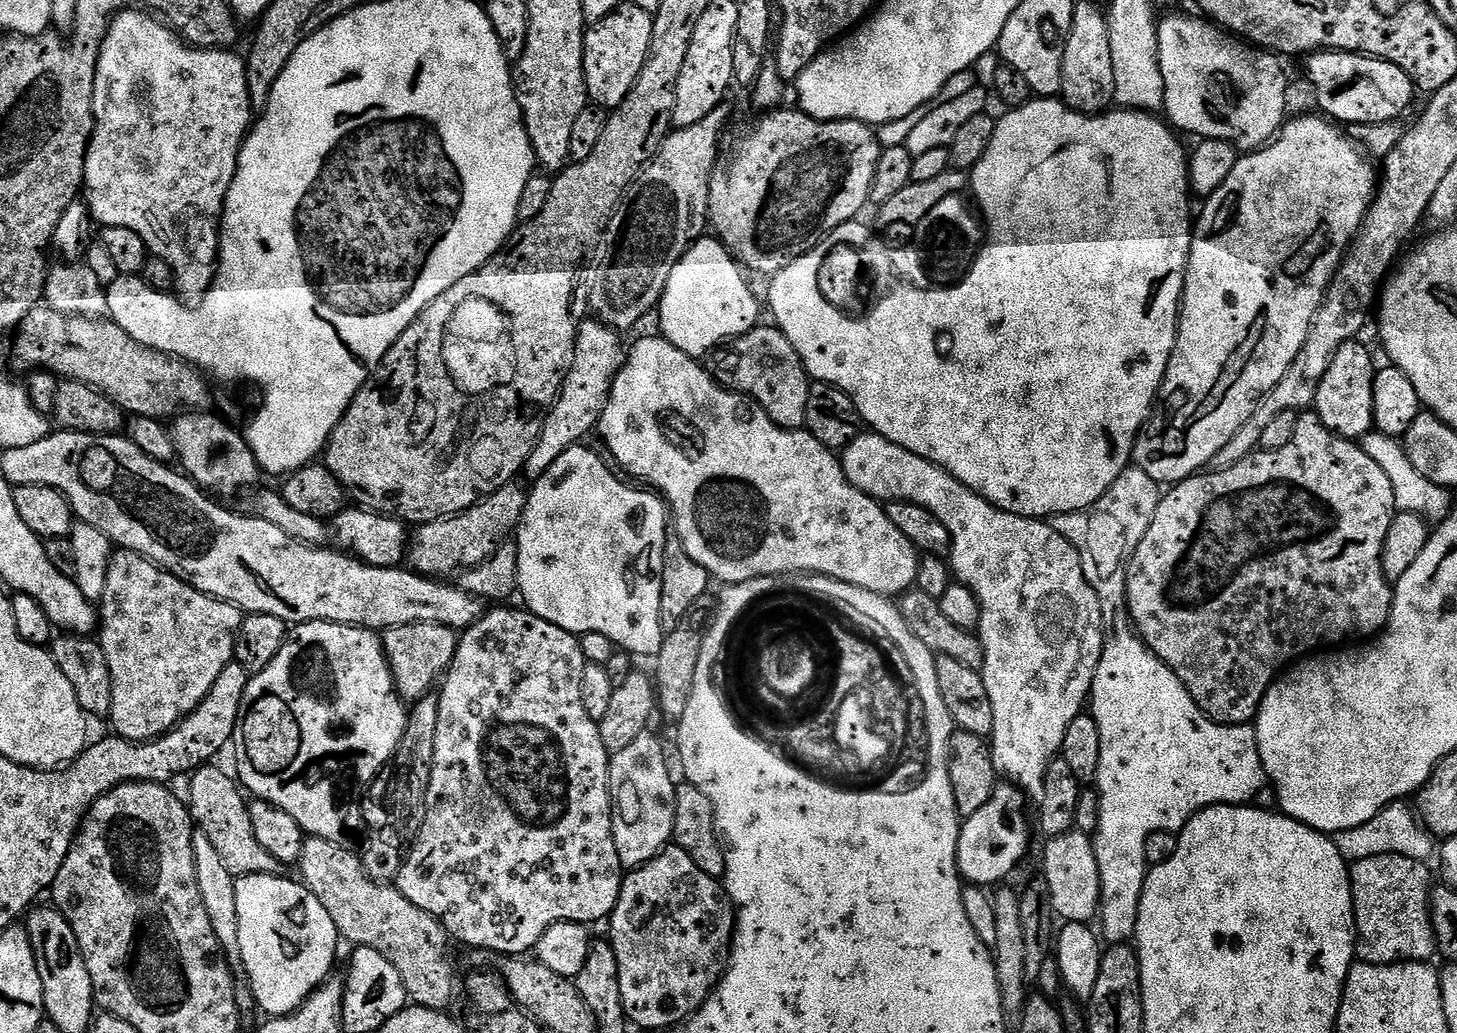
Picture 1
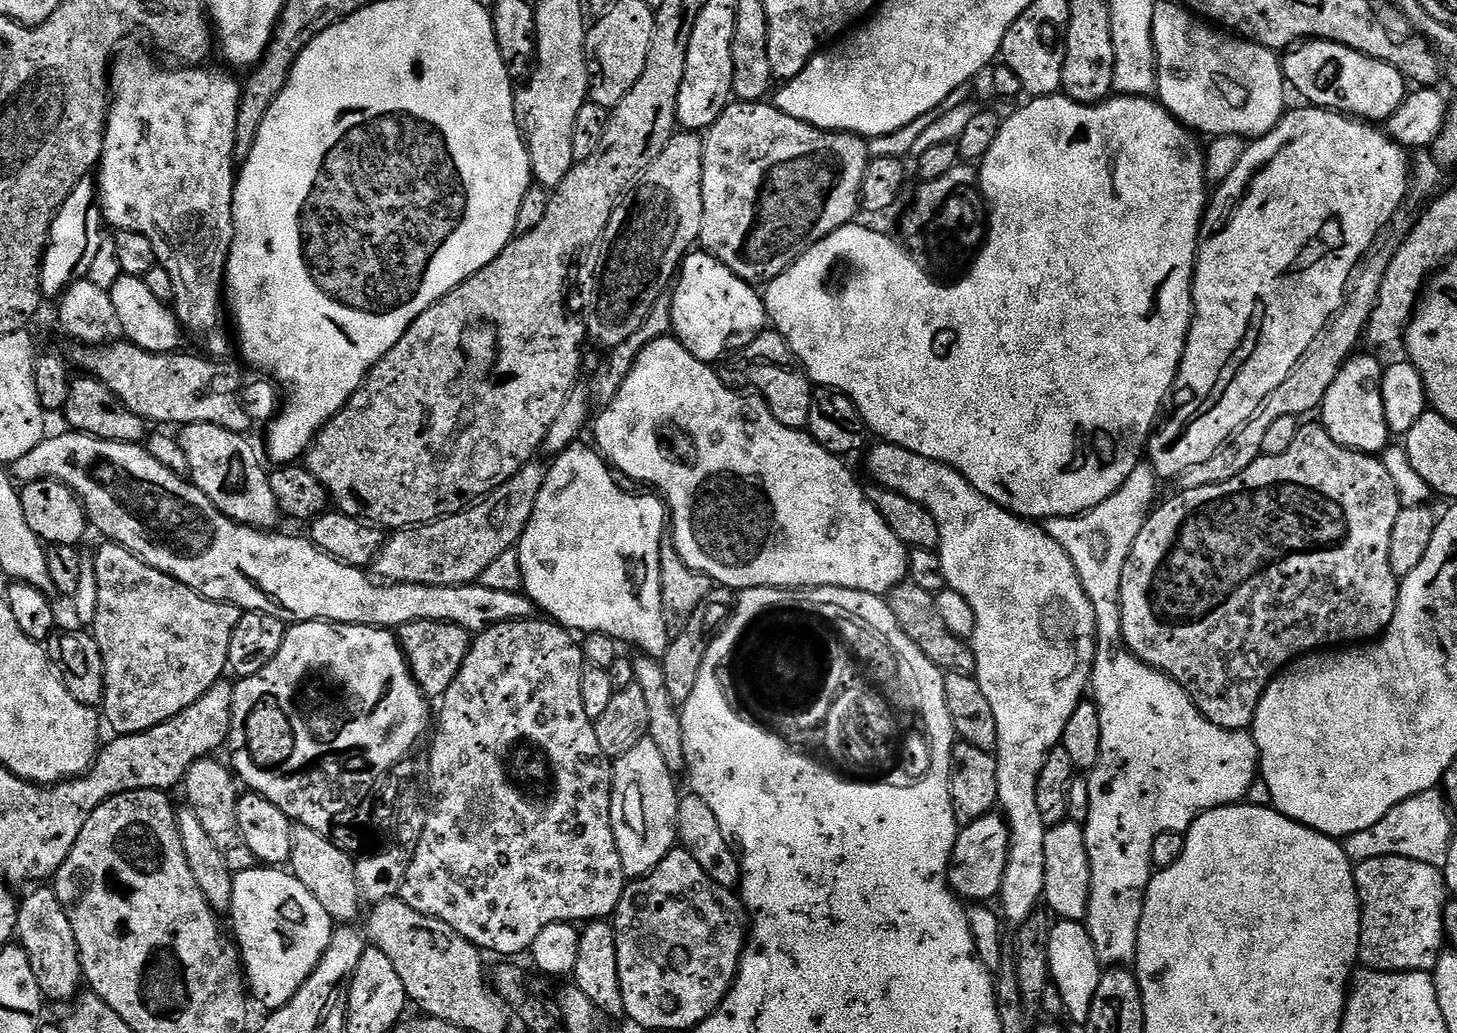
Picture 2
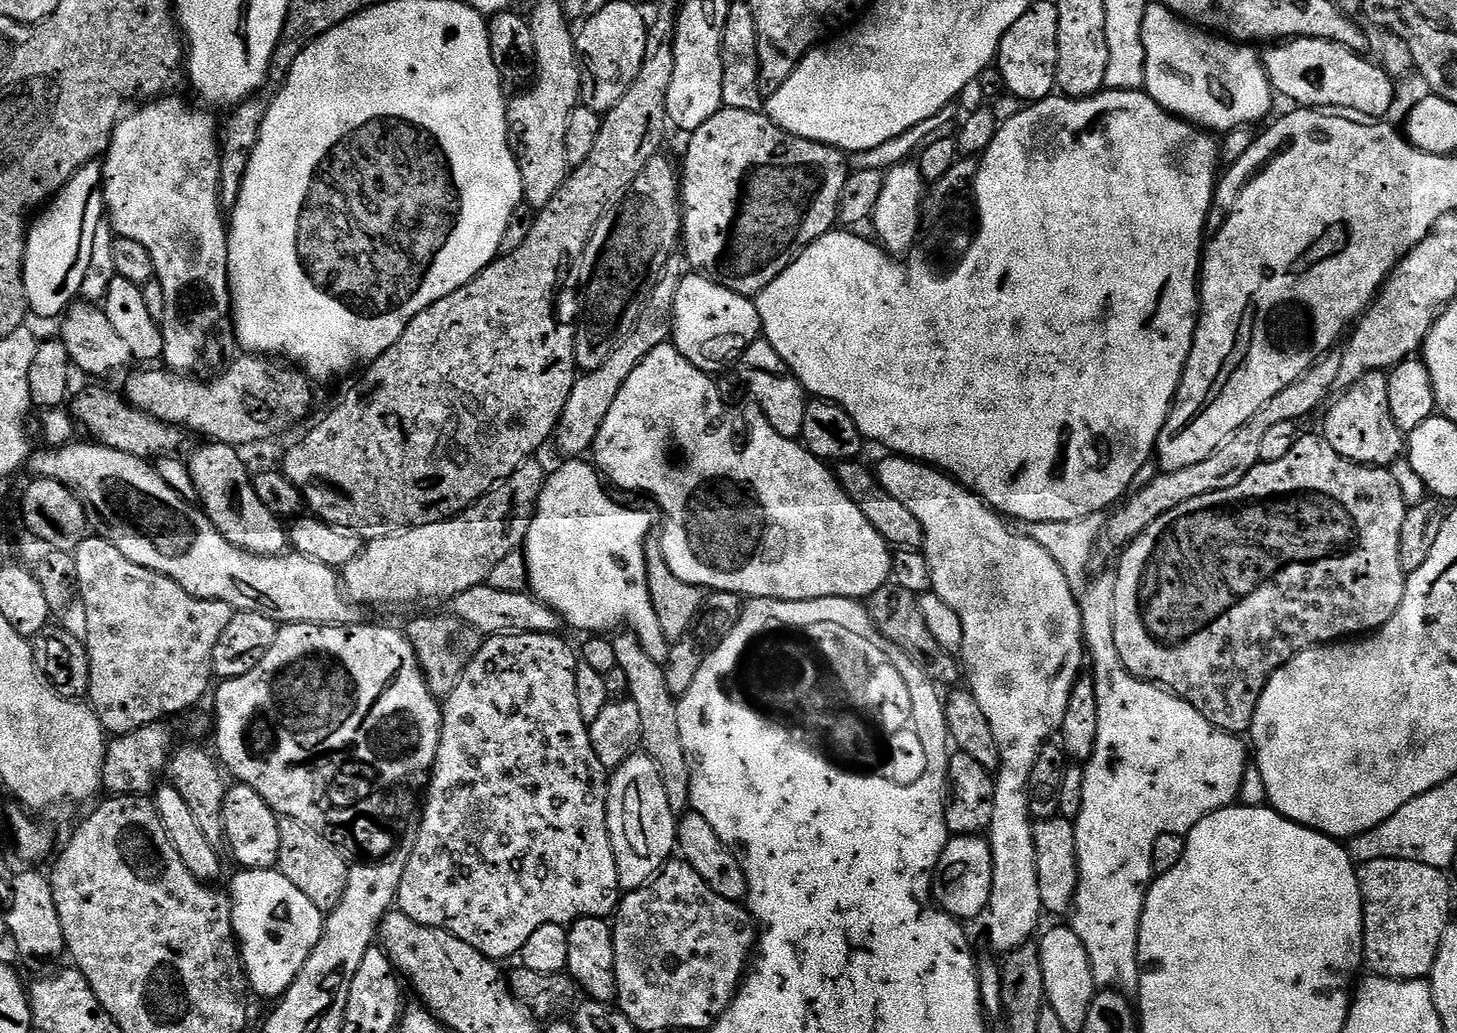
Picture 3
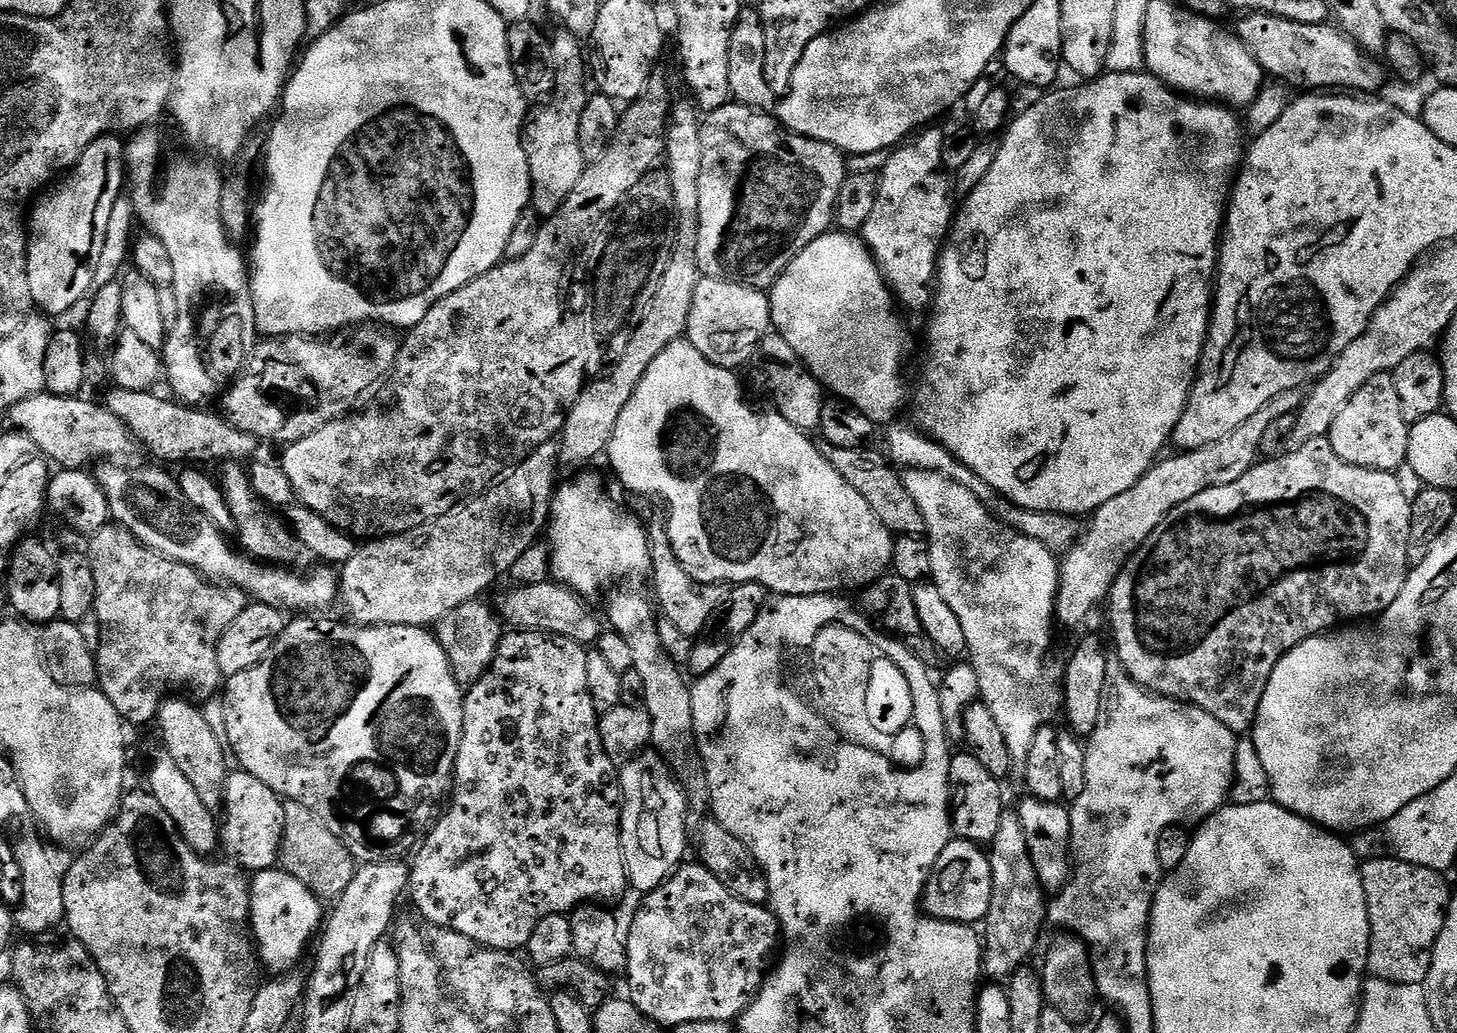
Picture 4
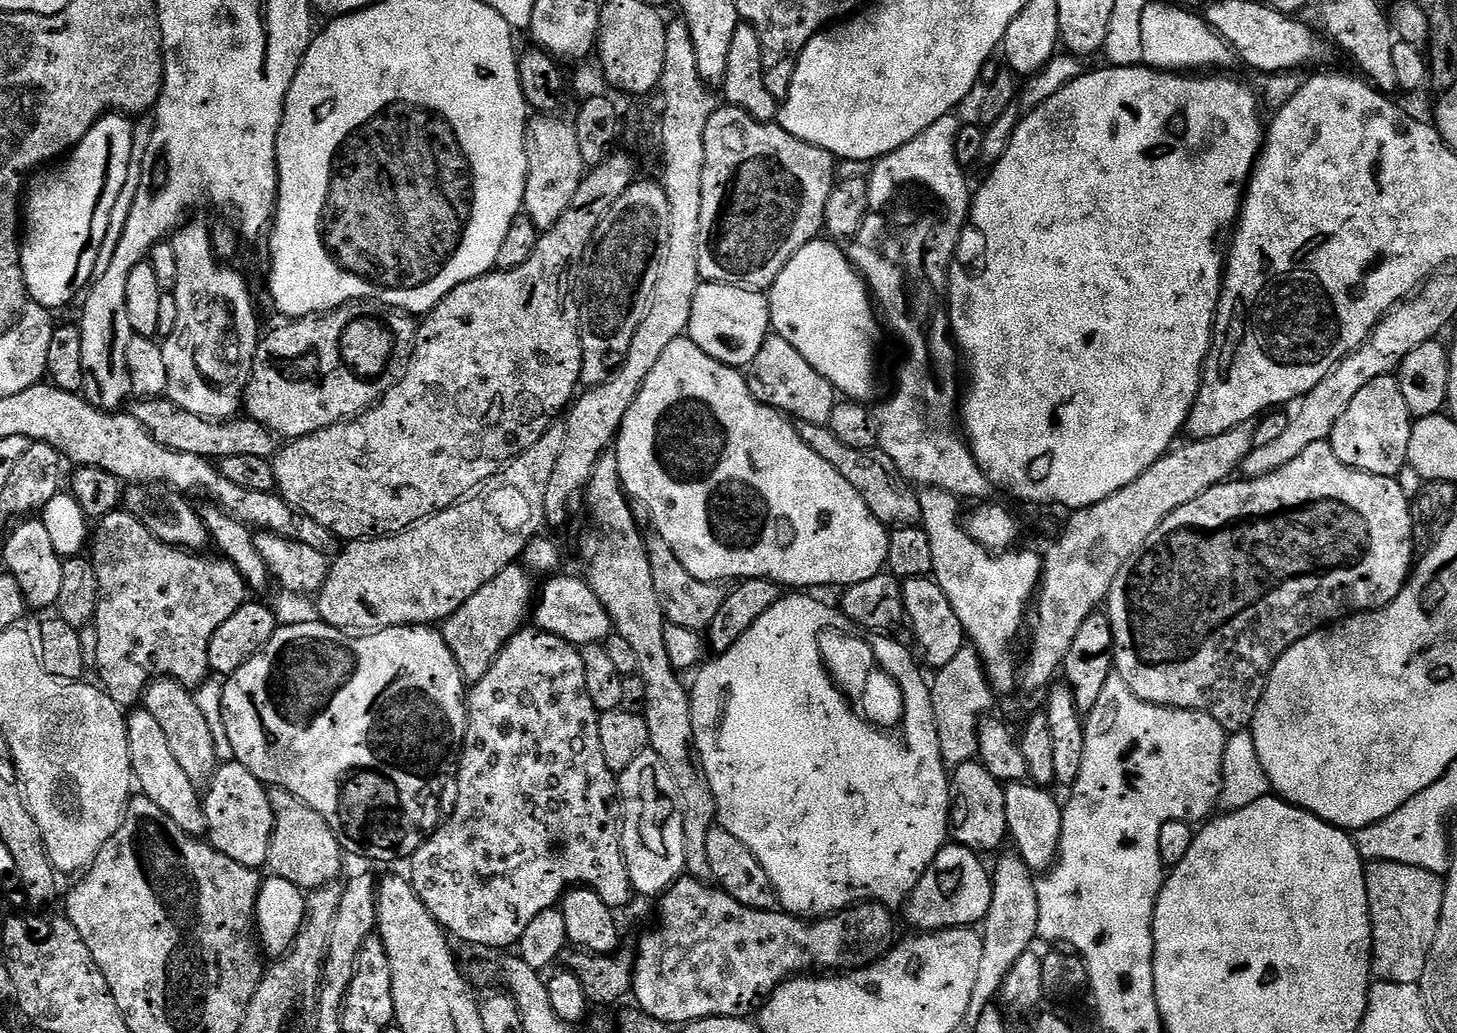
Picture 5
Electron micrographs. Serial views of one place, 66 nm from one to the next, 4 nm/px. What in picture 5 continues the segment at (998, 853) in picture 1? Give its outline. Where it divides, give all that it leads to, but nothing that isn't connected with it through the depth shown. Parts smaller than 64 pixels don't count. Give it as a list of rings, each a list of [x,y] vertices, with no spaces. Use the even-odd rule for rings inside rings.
[[[951,842],[945,844],[944,848],[936,857],[931,866],[922,874],[918,886],[908,895],[902,911],[910,923],[916,927],[915,931],[920,934],[931,934],[933,932],[947,932],[949,928],[970,928],[979,925],[986,918],[992,901],[992,878],[990,868],[983,864],[981,857],[969,848],[963,848],[961,844]]]

